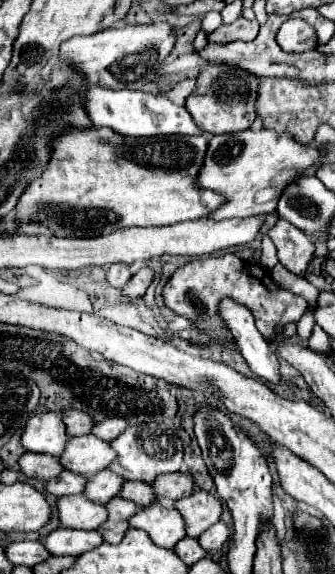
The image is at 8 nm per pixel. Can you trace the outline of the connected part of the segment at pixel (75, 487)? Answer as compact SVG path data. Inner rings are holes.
M61 472L61 476L57 476L55 480L49 480L45 490L49 494L55 494L55 496L67 496L67 494L81 494L85 490L85 484L87 484L87 478L81 476L81 474L75 474L75 472Z

